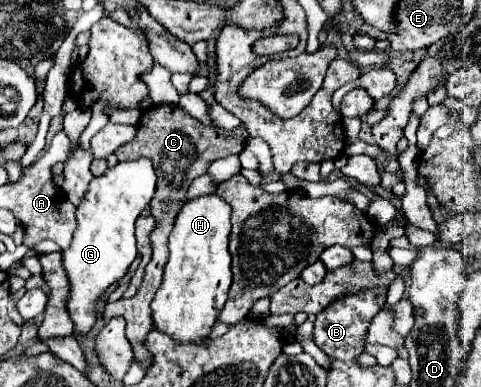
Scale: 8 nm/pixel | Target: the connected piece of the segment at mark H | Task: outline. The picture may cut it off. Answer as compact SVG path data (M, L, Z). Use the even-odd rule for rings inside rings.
M200 195L188 201L176 217L170 233L170 259L164 269L164 281L150 309L156 329L178 343L204 345L210 341L210 331L218 321L232 283L232 257L228 251L230 227L230 205L216 195Z

